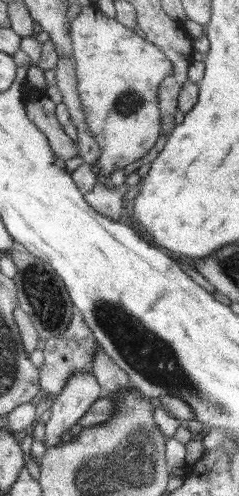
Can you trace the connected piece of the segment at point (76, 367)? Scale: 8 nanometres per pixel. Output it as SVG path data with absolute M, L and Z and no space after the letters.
M75 309L69 326L59 336L46 340L44 354L44 365L38 369L40 388L53 395L59 395L64 384L73 373L91 373L94 352L100 347L95 335L85 324L82 314Z

